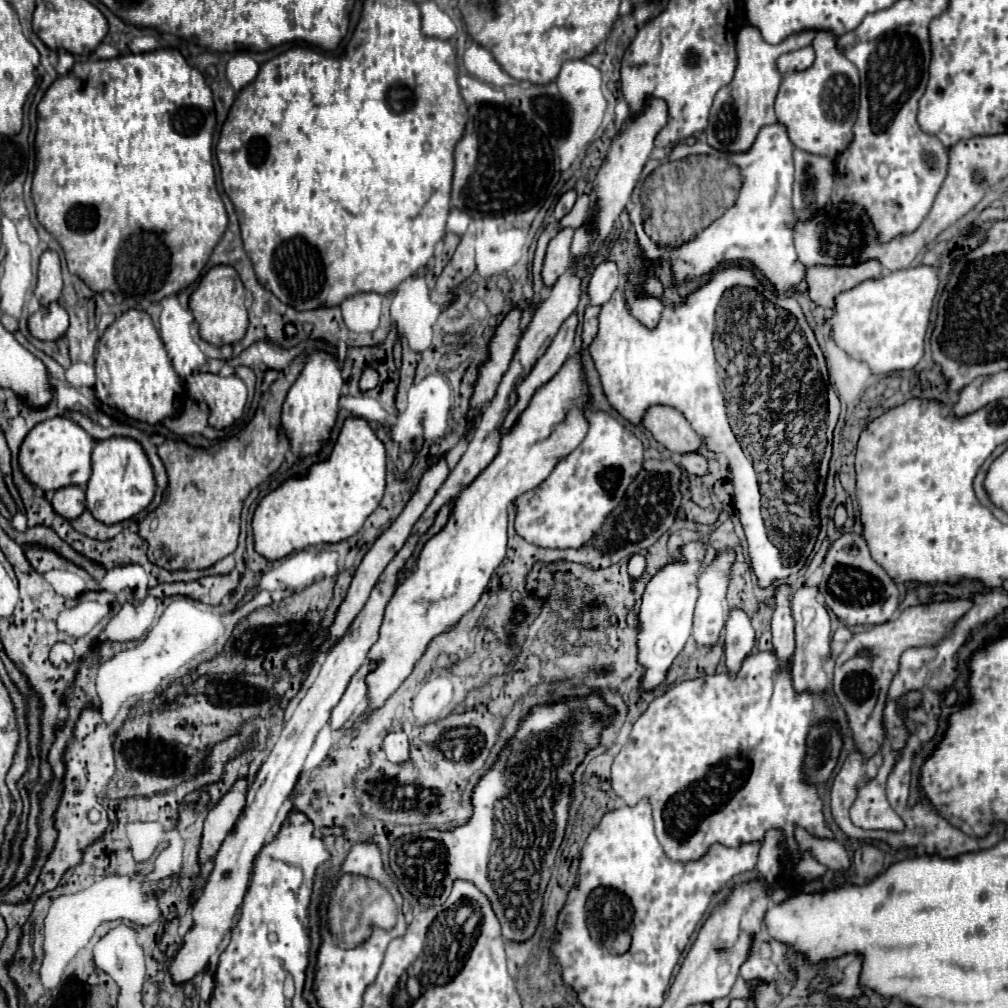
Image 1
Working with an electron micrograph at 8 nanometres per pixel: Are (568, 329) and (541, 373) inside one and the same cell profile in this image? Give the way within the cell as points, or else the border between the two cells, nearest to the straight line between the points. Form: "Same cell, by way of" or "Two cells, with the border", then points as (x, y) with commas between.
Same cell, by way of (567, 343)

